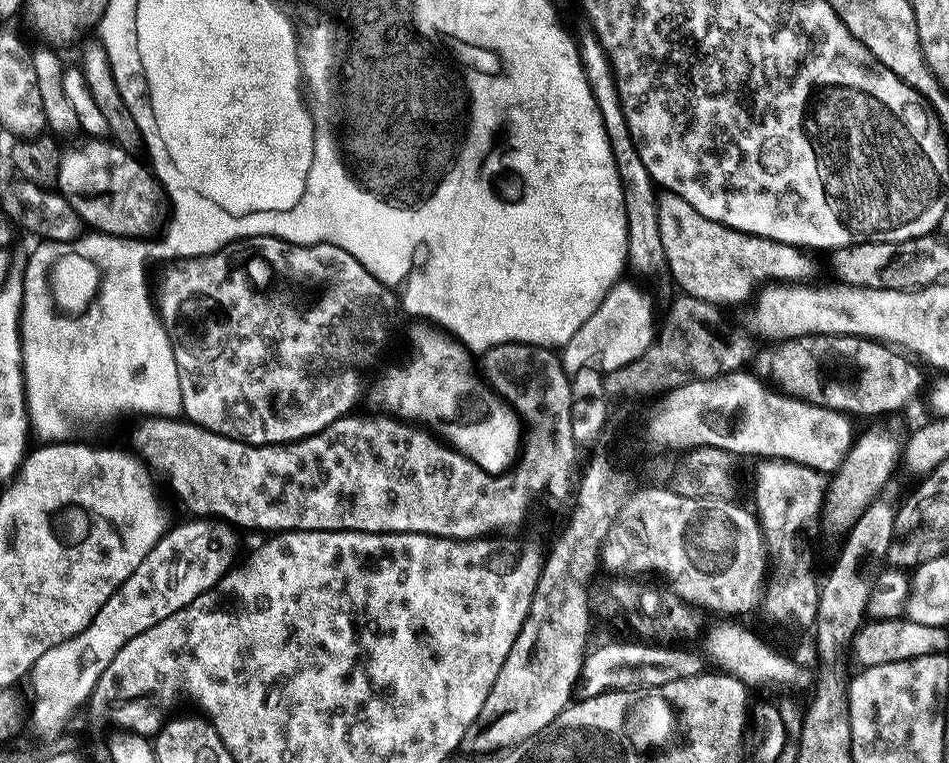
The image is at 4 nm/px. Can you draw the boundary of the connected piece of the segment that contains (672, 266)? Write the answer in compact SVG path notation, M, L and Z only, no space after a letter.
M671 194L661 195L658 203L660 206L658 234L662 234L662 250L666 254L668 263L666 272L667 275L672 275L673 282L680 287L679 291L683 295L693 296L717 306L740 304L743 300L750 299L749 301L751 301L754 293L765 282L800 282L803 281L800 280L803 276L808 276L812 272L811 262L804 257L807 255L801 249L793 248L790 244L778 244L761 236L747 236L744 232L736 232L724 224L702 218L696 210L686 202L682 202L682 198Z

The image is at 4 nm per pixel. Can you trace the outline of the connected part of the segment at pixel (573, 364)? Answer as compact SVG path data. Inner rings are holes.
M621 278L602 298L598 310L594 310L594 314L582 322L578 334L574 334L574 338L564 344L564 371L569 377L585 368L601 374L613 372L634 362L634 358L641 356L657 336L658 316L656 320L656 308L652 305L651 294L631 284L627 278Z

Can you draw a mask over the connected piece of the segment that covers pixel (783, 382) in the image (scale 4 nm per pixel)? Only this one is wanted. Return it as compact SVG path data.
M821 336L785 341L768 356L767 379L779 391L806 403L819 407L833 408L849 417L884 416L887 412L896 412L904 408L920 392L924 376L920 373L921 365L913 362L907 355L901 354L895 347L880 343L879 340L868 340L865 336Z

